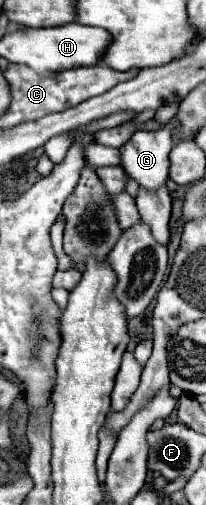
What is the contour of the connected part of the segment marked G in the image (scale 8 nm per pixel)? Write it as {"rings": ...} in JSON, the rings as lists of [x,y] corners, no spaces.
{"rings":[[[165,126],[159,132],[135,132],[121,148],[125,172],[145,190],[157,192],[169,180],[169,152],[171,129]]]}

